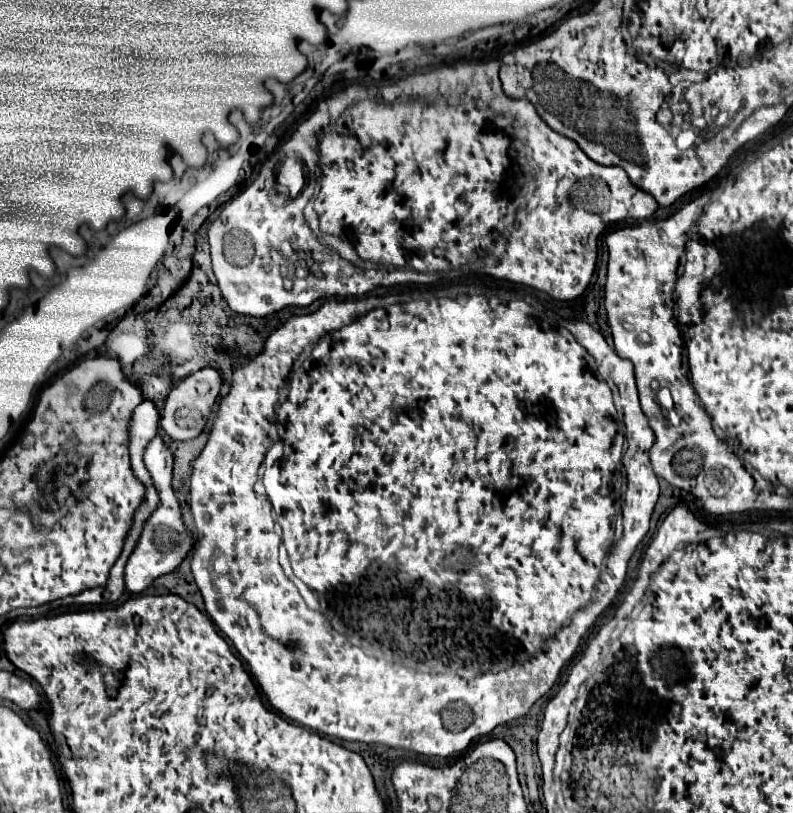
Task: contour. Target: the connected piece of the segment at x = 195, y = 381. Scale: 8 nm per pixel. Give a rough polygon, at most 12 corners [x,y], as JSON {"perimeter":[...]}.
{"perimeter":[[214,367],[188,375],[162,411],[164,437],[196,439],[222,389]]}

